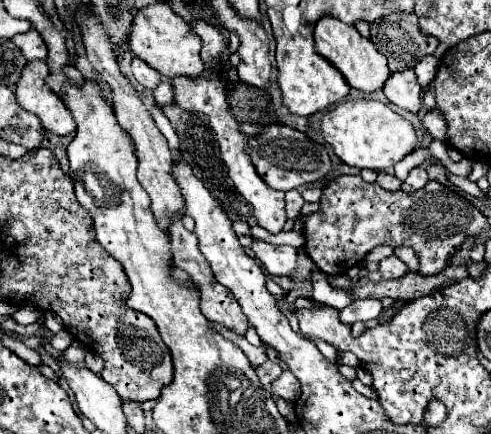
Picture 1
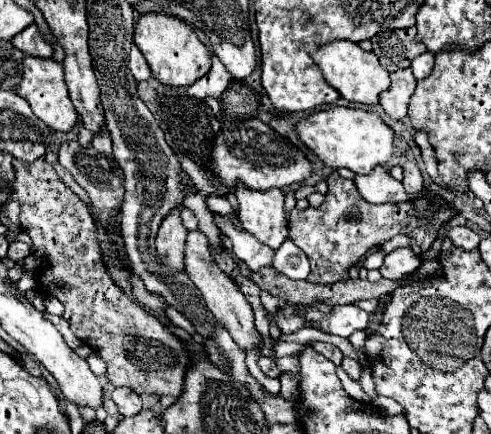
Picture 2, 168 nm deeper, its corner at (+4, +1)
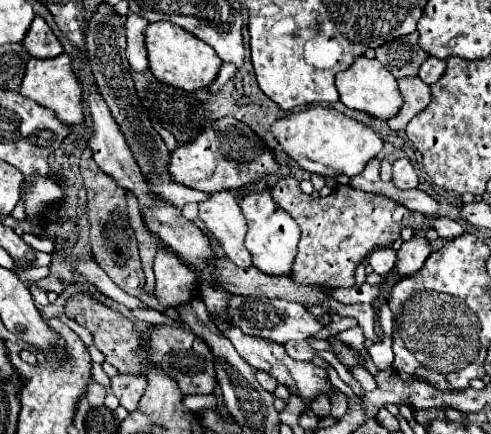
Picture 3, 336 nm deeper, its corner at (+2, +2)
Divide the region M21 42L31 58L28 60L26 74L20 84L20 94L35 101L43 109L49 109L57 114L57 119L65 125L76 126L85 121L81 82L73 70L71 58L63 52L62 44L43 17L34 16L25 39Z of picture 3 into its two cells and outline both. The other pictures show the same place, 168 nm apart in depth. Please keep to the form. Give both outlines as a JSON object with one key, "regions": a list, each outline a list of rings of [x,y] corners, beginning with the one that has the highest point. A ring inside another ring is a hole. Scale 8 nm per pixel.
{"regions":[[[[35,15],[34,19],[26,32],[25,39],[21,41],[31,57],[35,58],[54,58],[63,52],[62,44],[50,30],[43,17]]],[[[62,52],[61,55],[54,58],[41,59],[31,57],[28,60],[26,74],[20,84],[19,92],[23,97],[35,101],[43,109],[49,109],[49,111],[57,114],[57,119],[61,123],[65,123],[68,126],[76,126],[85,121],[82,105],[83,88],[71,63],[72,60],[66,52]]]]}

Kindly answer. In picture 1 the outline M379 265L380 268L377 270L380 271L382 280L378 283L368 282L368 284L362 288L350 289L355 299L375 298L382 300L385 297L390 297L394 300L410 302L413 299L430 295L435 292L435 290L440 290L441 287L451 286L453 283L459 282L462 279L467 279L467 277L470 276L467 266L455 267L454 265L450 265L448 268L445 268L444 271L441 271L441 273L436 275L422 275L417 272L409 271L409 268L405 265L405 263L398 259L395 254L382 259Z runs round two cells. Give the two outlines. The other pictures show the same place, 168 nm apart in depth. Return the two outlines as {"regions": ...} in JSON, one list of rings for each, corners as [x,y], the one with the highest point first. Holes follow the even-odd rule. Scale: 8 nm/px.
{"regions":[[[[395,254],[382,259],[379,263],[380,268],[377,269],[384,280],[397,279],[408,273],[408,267],[396,257]]],[[[450,265],[444,271],[436,275],[427,276],[417,272],[408,270],[407,274],[397,279],[384,280],[378,283],[368,282],[362,288],[350,289],[355,299],[384,299],[390,297],[394,300],[410,302],[413,299],[425,297],[440,290],[441,287],[451,286],[453,283],[459,282],[462,279],[467,279],[470,276],[467,266]]]]}

